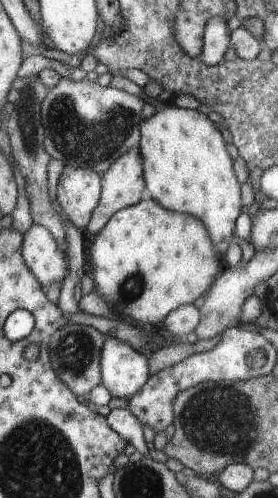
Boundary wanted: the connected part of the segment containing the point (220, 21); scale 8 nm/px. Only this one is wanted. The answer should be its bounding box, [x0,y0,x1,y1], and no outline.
[200,16,229,66]

